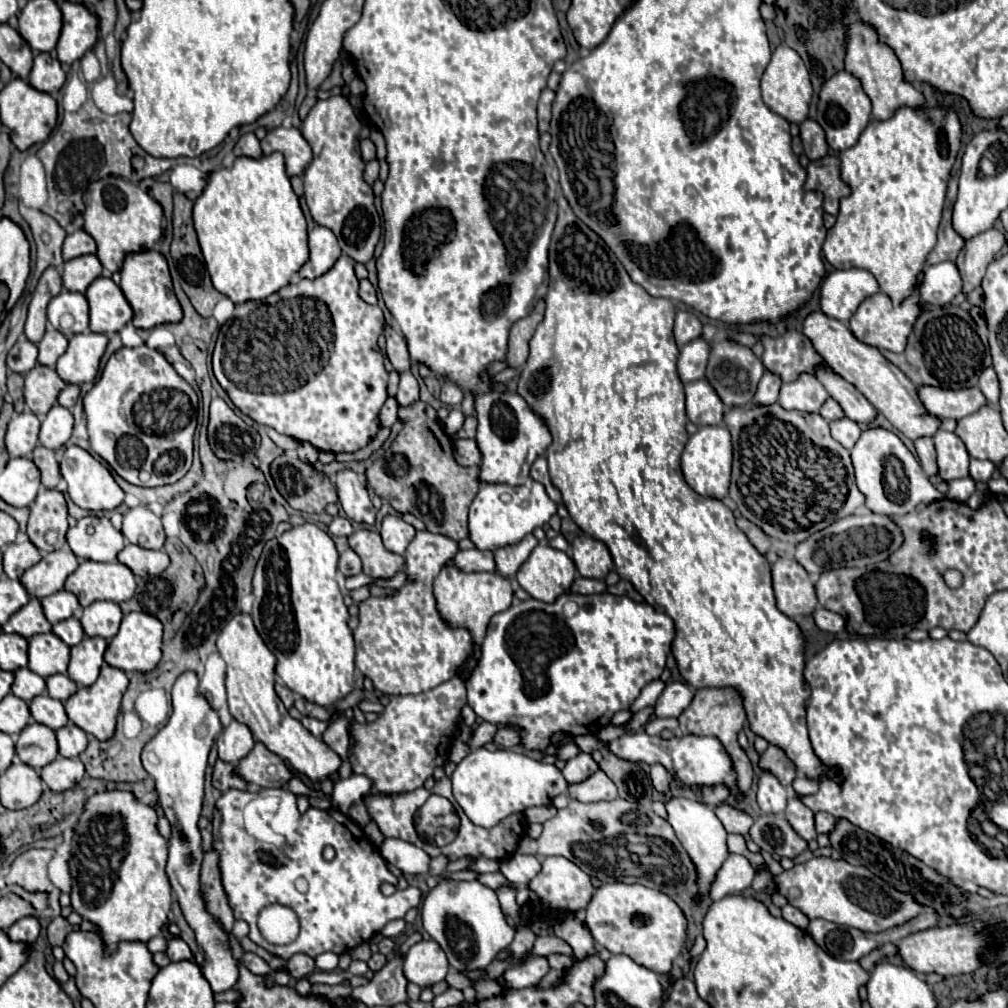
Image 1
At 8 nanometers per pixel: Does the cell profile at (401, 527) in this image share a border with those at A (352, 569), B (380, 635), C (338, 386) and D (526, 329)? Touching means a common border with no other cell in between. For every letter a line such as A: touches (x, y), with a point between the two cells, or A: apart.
A: apart
B: touches (409, 542)
C: apart
D: apart

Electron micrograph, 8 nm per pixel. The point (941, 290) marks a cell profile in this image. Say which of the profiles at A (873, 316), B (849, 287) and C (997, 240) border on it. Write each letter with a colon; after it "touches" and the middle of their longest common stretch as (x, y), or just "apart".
A: touches (920, 285)
B: apart
C: touches (960, 275)

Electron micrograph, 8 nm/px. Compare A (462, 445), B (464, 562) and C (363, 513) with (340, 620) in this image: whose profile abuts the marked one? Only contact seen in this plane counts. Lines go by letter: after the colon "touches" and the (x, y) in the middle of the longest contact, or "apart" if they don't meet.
A: apart
B: apart
C: apart

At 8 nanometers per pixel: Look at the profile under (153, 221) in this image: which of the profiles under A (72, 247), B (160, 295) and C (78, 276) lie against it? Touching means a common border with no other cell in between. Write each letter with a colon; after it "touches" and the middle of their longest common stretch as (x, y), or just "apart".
A: touches (92, 238)
B: touches (134, 252)
C: touches (100, 262)

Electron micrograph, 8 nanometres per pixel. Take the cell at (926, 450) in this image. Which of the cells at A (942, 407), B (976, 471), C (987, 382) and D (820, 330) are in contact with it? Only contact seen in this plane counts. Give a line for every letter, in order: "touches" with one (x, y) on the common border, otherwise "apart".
A: apart
B: apart
C: apart
D: touches (922, 436)

